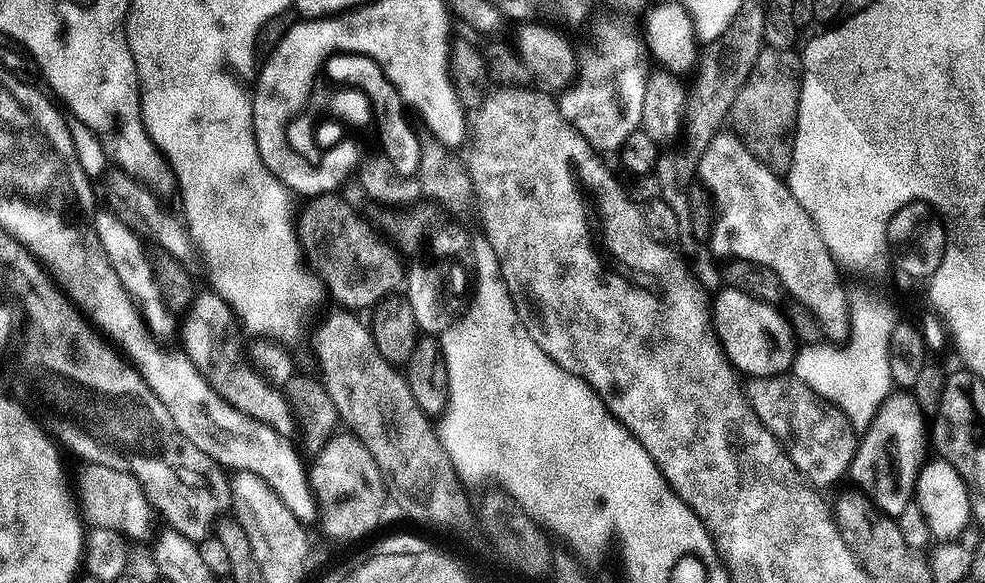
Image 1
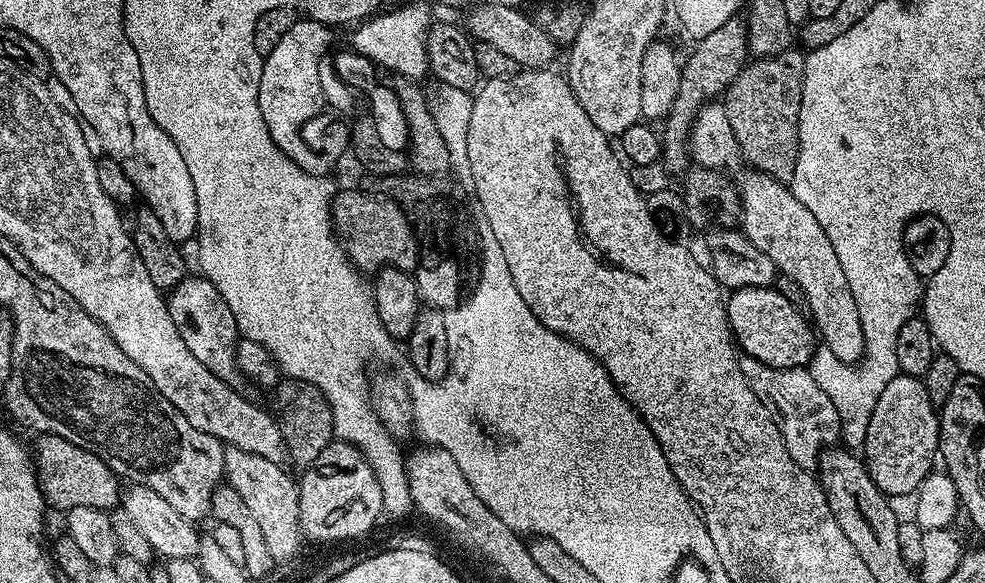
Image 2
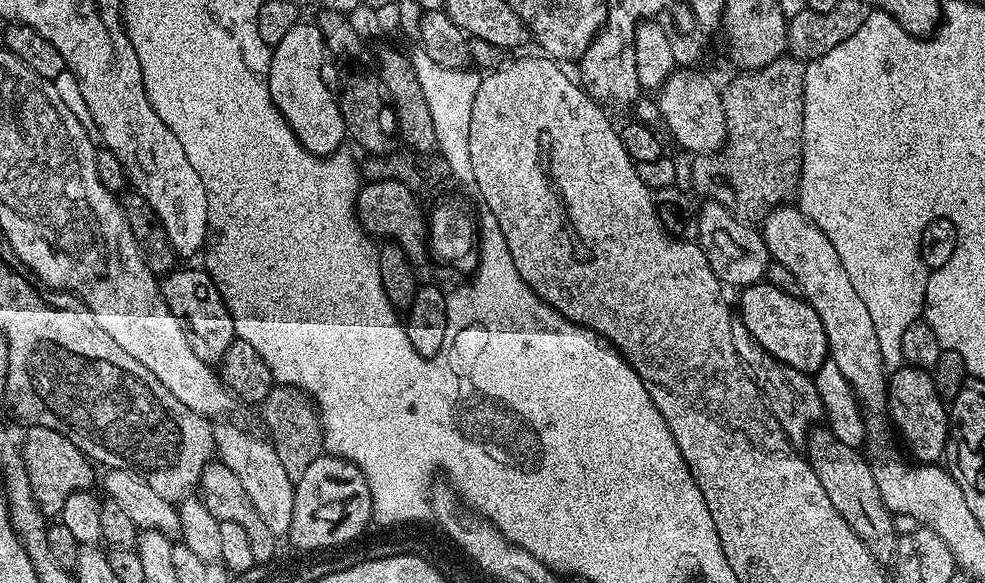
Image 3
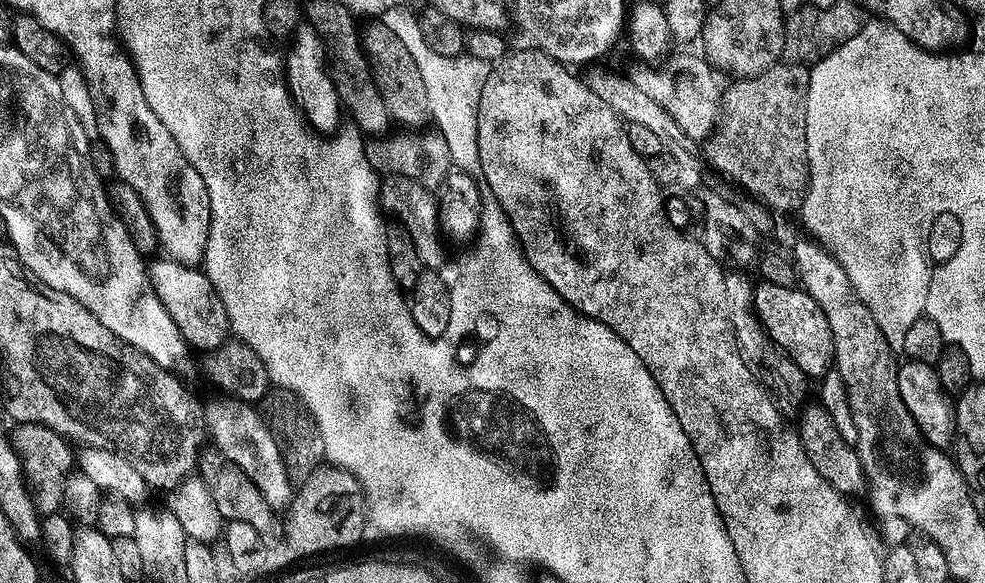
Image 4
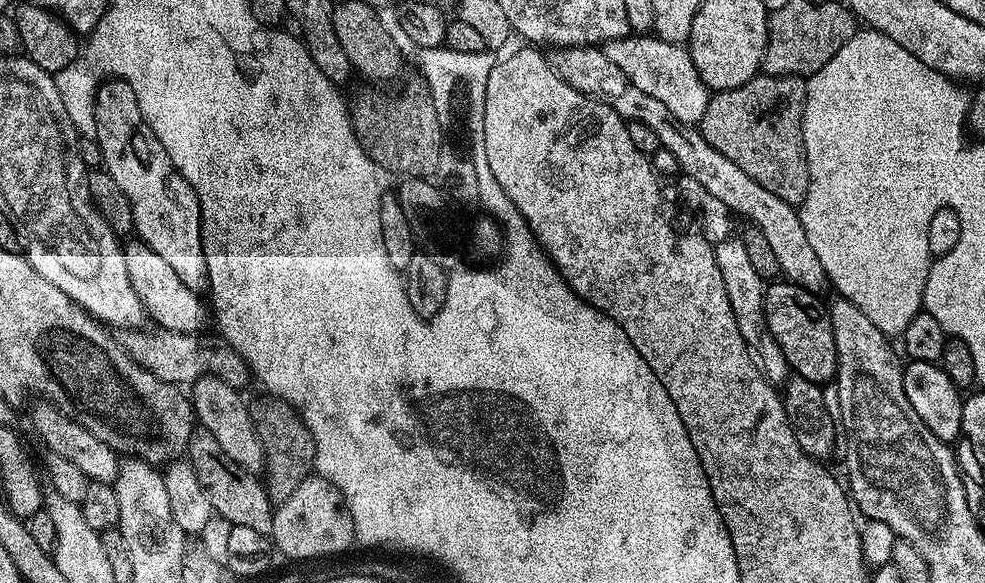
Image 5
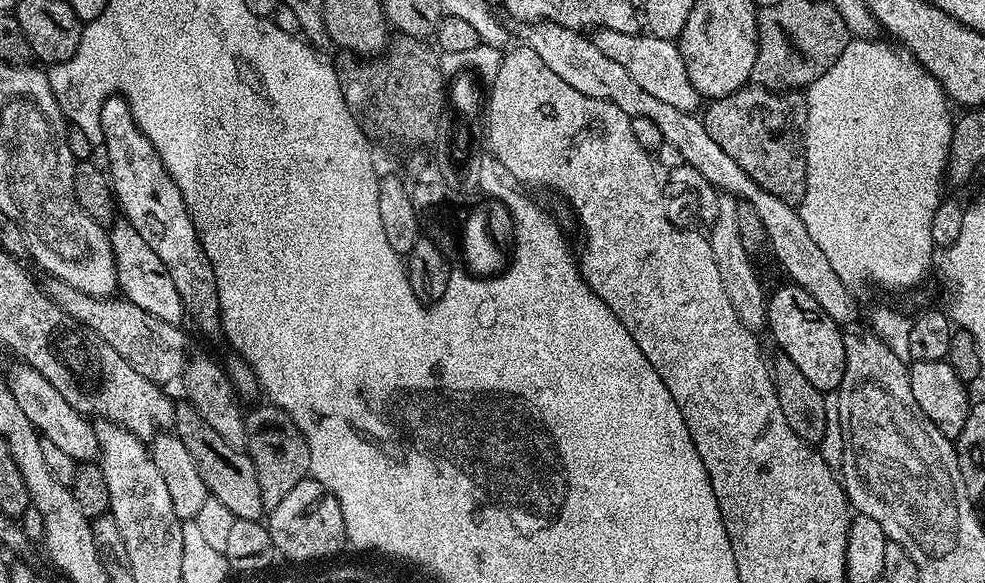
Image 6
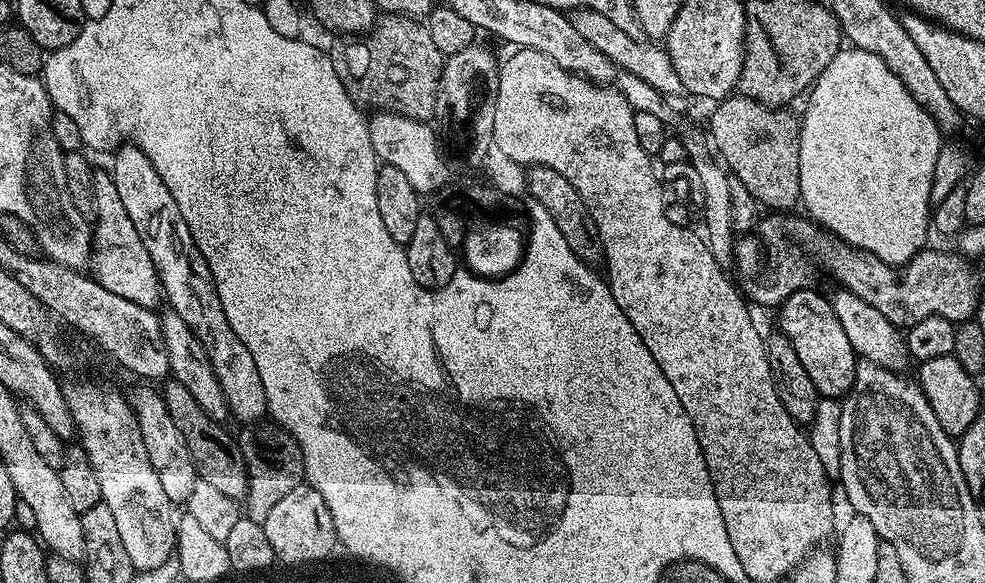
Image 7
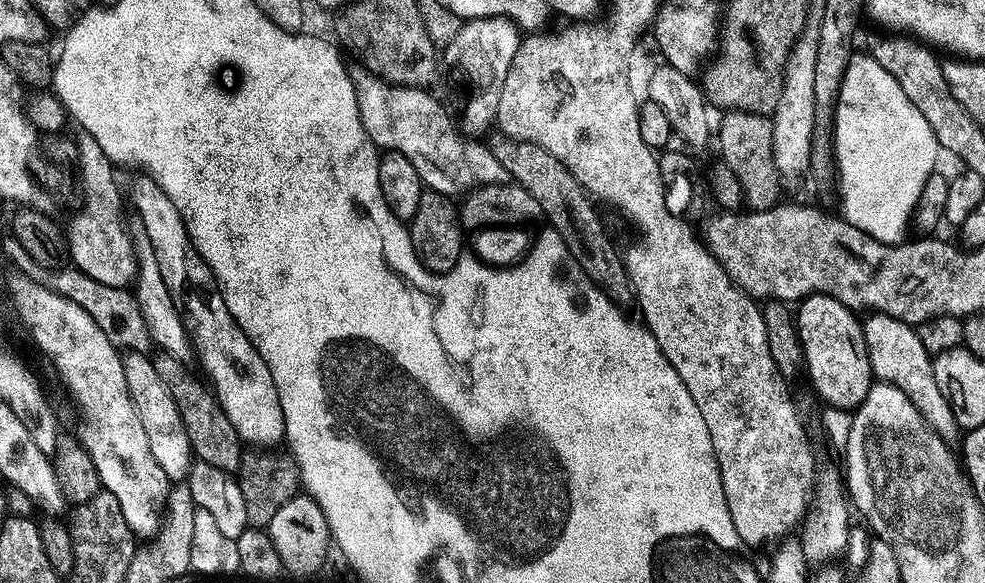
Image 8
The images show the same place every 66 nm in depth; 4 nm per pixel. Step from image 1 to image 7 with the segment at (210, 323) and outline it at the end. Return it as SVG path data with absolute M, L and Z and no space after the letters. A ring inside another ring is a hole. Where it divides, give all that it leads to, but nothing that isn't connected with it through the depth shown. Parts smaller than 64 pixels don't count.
M97 171L93 175L92 193L96 215L92 229L91 275L113 294L130 298L130 302L138 302L143 308L159 309L162 289L150 250L146 250L144 238L138 234L134 222L130 222L130 214L126 214L126 206L122 206L122 198L118 198L118 190L107 171Z

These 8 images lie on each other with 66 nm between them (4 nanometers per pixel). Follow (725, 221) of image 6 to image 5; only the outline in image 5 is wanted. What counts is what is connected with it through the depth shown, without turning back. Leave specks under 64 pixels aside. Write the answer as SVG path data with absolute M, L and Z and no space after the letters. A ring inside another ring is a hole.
M729 238L715 245L718 270L722 274L722 286L726 286L726 298L730 298L730 310L734 310L734 322L738 322L738 334L748 347L754 366L774 386L780 386L790 375L788 360L782 354L782 346L770 334L764 313L764 289L766 282L754 270L743 239Z

